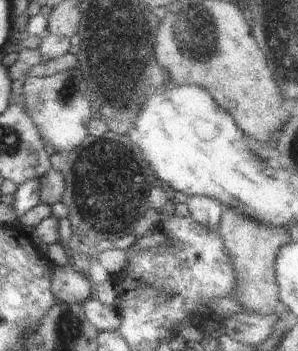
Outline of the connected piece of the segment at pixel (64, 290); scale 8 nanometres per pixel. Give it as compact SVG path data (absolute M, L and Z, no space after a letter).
M69 261L64 266L54 266L51 290L57 303L74 304L91 297L94 287L90 277L78 271L76 265Z

